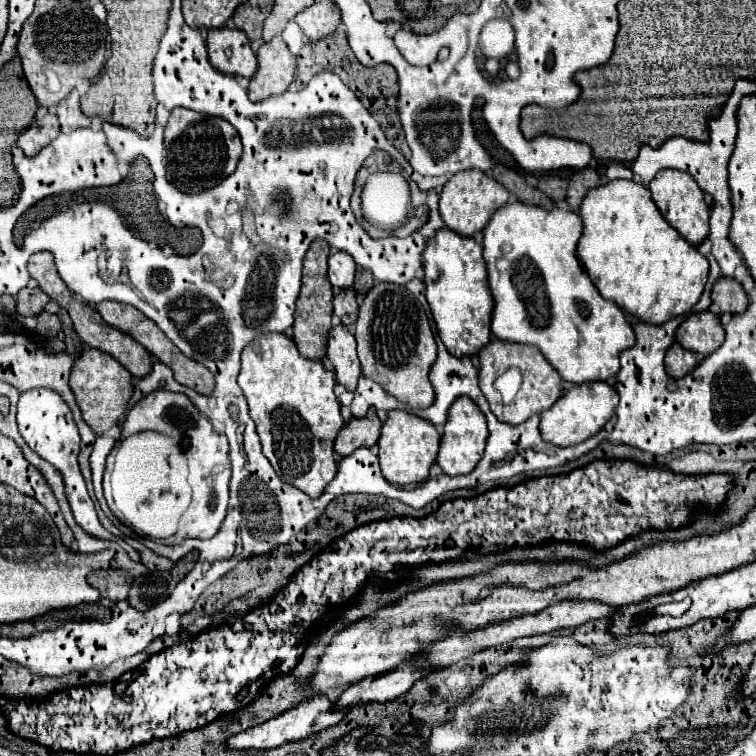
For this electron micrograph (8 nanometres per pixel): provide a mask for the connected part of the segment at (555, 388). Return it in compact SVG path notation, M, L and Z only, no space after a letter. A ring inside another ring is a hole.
M492 340L490 344L486 344L486 348L480 350L480 374L478 374L478 378L480 378L480 388L482 388L482 392L488 400L490 410L494 412L494 416L500 422L506 422L506 424L512 424L512 426L522 424L530 416L548 410L564 392L562 378L558 378L558 374L554 374L552 366L546 362L546 358L542 358L542 354L538 354L538 348L522 346L522 344L510 344L510 342L502 342L502 340ZM512 366L520 368L522 386L520 386L516 398L510 404L504 406L498 390L494 388L494 380Z

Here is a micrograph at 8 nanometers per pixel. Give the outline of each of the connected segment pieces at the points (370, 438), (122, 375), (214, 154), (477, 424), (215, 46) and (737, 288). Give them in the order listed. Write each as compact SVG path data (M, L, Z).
M374 410L368 412L364 418L352 418L338 434L334 442L334 450L338 456L350 456L356 448L372 448L380 438L382 422Z
M88 348L74 362L72 376L70 376L70 386L72 386L72 392L76 396L78 408L82 410L82 416L84 416L86 424L92 428L92 432L96 436L100 436L124 418L128 400L132 398L132 392L134 392L134 378L110 354Z
M174 108L164 128L164 146L168 158L168 182L180 192L196 194L218 186L228 178L242 156L242 142L236 128L222 118L204 118L194 110Z
M466 396L458 398L450 406L450 414L444 424L444 434L440 440L440 452L438 452L438 460L436 460L438 466L448 476L470 474L470 470L474 470L474 466L480 462L480 458L484 454L486 438L488 438L488 428L486 428L486 418L480 412L480 408Z
M214 28L208 30L208 56L210 64L228 76L252 78L258 62L250 48L250 40L242 30L236 28Z
M718 278L712 288L712 302L720 312L744 312L748 308L748 294L744 292L742 284L734 278Z

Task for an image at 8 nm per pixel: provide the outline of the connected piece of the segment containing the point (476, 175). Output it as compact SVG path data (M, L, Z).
M462 170L454 174L440 194L440 216L448 230L460 234L460 236L474 236L476 232L482 232L486 224L490 222L494 210L502 208L508 202L510 192L496 182L494 178L486 176L478 170Z

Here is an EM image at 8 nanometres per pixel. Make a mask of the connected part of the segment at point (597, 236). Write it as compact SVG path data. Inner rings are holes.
M614 180L592 188L580 206L580 214L584 222L584 234L578 242L578 256L590 280L604 298L616 302L624 312L638 316L646 324L664 324L694 308L704 292L708 260L662 218L652 194L644 186L632 180Z

